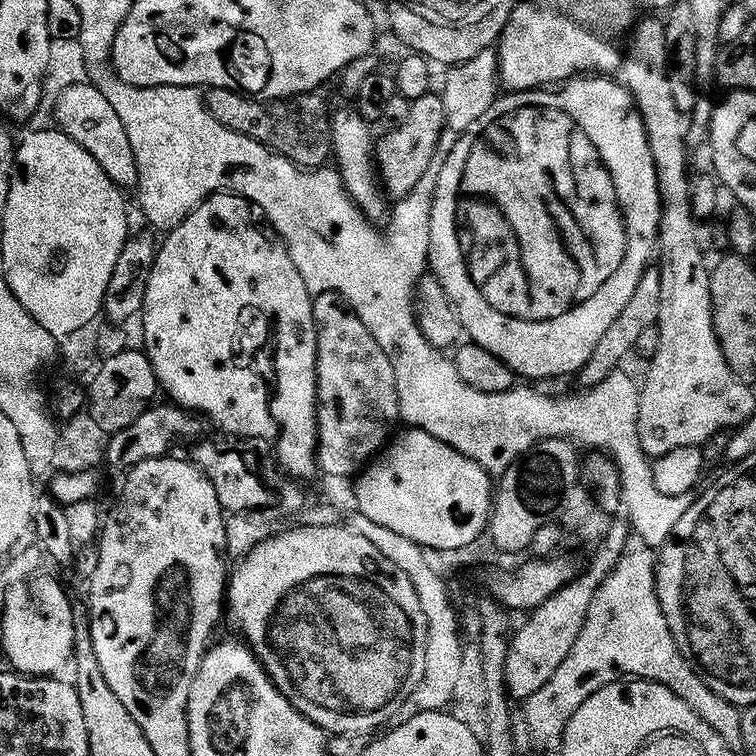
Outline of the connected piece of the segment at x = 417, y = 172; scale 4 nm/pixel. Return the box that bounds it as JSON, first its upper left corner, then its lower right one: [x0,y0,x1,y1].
[376,94,445,197]

